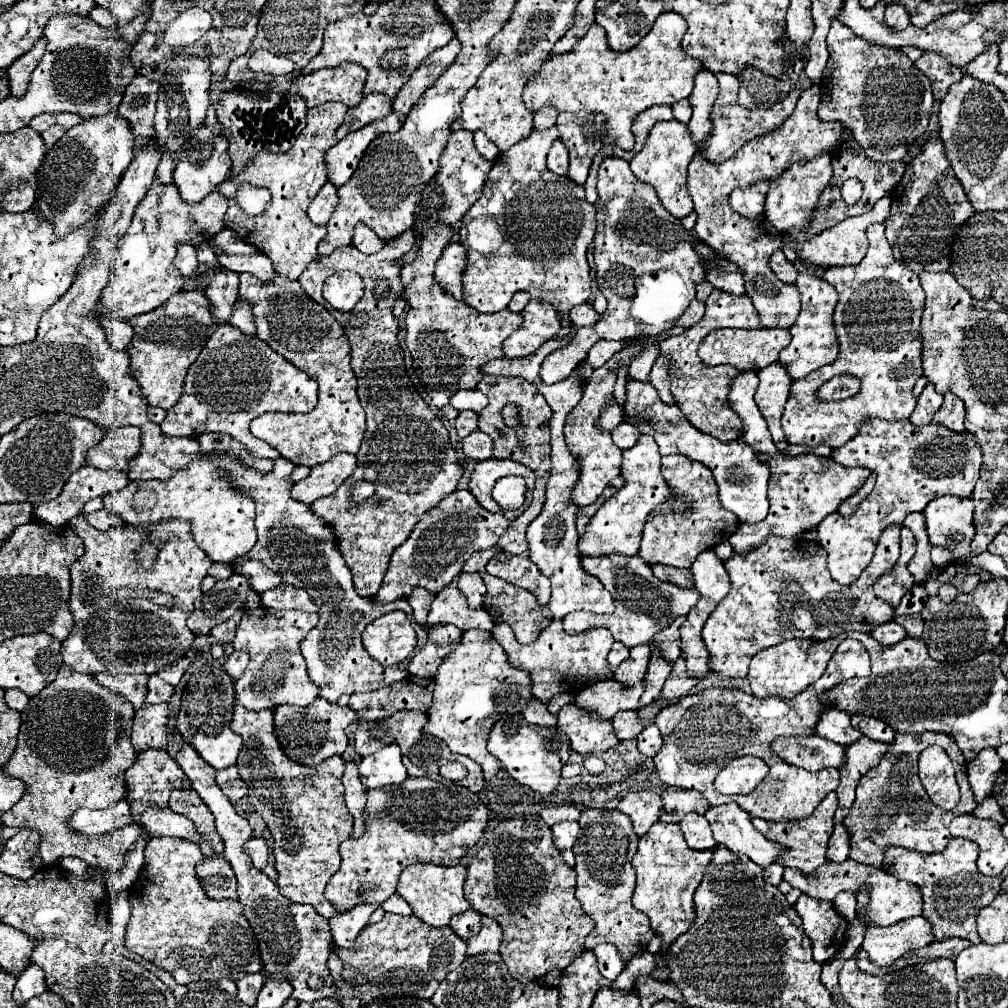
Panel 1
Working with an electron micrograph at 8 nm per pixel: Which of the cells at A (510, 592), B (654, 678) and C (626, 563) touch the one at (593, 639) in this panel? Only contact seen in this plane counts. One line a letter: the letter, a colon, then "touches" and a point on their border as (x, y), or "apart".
A: touches (516, 636)
B: apart
C: touches (586, 630)

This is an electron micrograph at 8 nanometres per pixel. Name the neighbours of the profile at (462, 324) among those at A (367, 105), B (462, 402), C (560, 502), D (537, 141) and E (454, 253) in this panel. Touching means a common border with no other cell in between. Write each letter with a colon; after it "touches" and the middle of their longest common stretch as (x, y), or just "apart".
A: apart
B: touches (459, 391)
C: touches (488, 361)
D: touches (481, 311)
E: touches (439, 283)

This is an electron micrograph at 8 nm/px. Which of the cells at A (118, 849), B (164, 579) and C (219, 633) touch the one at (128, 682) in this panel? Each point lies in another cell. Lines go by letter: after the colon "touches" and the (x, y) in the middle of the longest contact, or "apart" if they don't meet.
A: touches (129, 701)
B: touches (131, 673)
C: apart

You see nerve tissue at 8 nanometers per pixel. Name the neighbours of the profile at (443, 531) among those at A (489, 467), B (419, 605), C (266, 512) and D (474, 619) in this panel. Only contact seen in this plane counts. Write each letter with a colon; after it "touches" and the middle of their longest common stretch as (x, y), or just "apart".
A: touches (482, 505)
B: touches (422, 587)
C: touches (389, 601)
D: touches (441, 589)

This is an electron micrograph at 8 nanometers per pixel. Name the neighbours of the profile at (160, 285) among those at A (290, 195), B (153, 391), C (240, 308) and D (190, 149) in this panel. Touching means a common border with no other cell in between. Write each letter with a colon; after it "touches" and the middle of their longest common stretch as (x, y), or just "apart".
A: touches (227, 205)
B: touches (157, 307)
C: apart
D: touches (189, 201)

